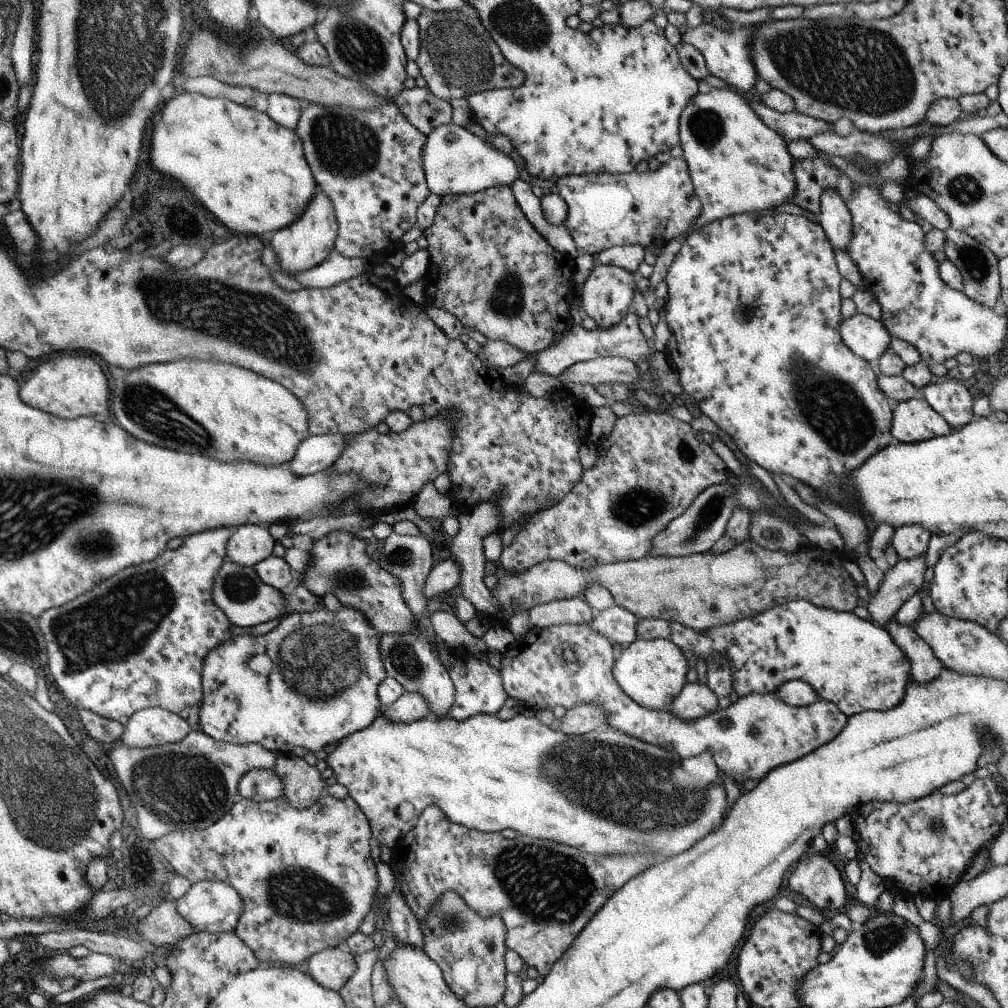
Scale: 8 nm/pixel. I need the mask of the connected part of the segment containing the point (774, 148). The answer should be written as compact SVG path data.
M704 87L693 96L692 102L686 106L680 118L680 144L683 148L684 160L689 167L689 175L692 177L696 193L701 199L701 216L688 231L684 231L678 238L660 247L661 251L657 254L657 261L653 265L653 273L648 278L653 290L643 294L644 298L648 300L653 299L654 289L665 280L670 265L688 235L708 223L729 216L756 211L770 212L783 202L791 202L791 196L795 191L794 158L788 151L787 142L763 122L751 104L740 93L730 90L728 87Z

